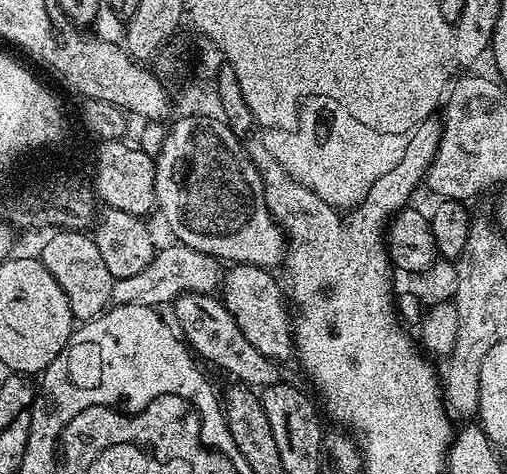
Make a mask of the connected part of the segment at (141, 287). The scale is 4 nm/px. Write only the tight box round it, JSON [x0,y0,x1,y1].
[111,241,221,309]

